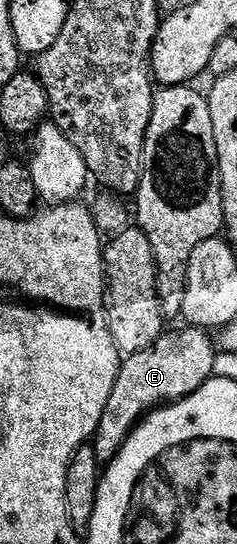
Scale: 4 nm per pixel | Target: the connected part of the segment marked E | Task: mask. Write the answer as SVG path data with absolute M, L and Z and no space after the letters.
M184 326L181 329L181 332L165 331L152 343L152 347L123 357L114 390L110 390L106 410L102 410L96 435L90 441L97 460L113 460L127 442L132 429L147 413L194 394L207 380L213 379L218 351L213 337L202 328Z

